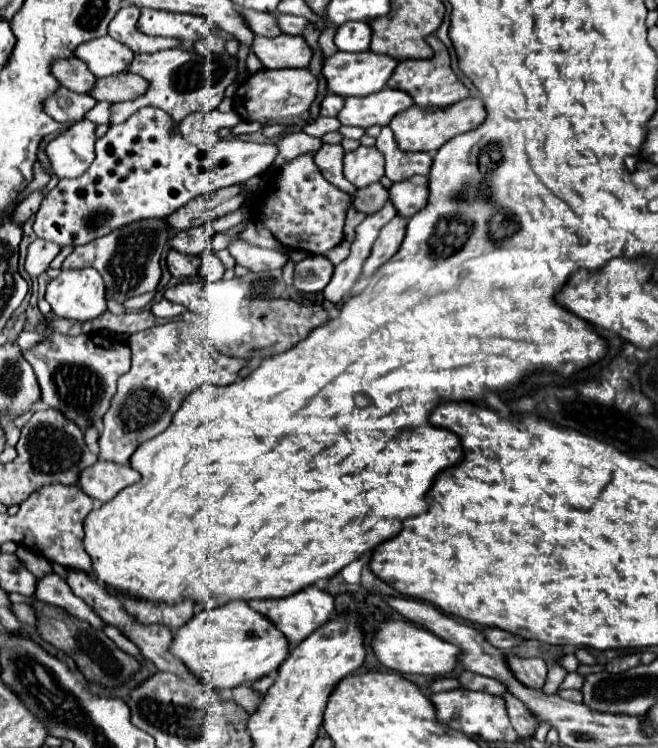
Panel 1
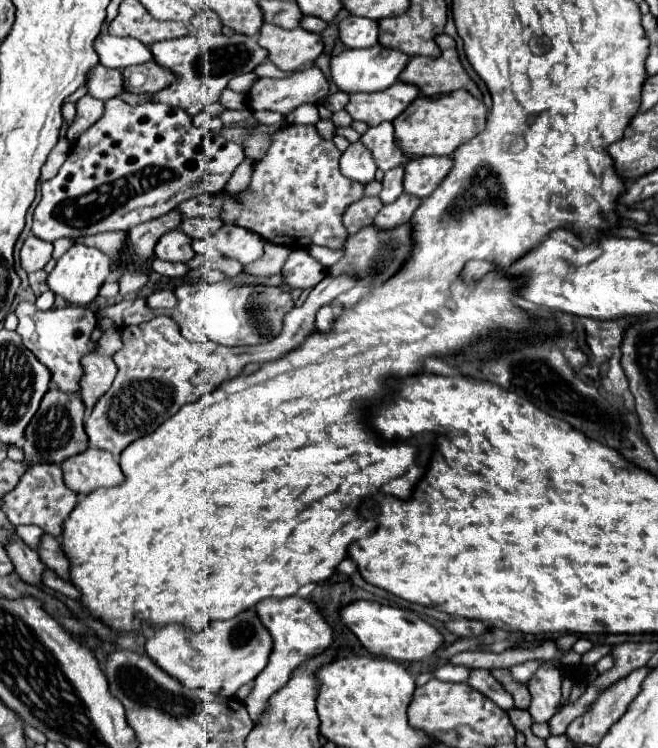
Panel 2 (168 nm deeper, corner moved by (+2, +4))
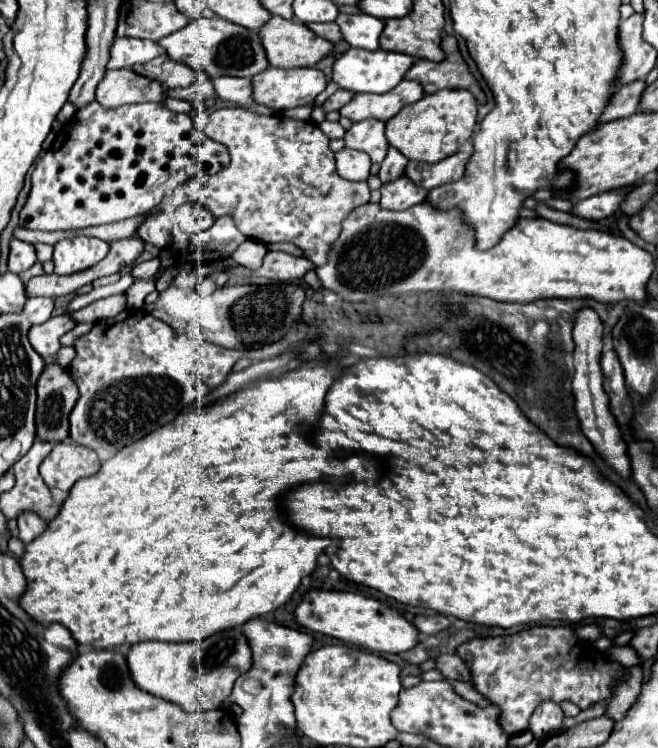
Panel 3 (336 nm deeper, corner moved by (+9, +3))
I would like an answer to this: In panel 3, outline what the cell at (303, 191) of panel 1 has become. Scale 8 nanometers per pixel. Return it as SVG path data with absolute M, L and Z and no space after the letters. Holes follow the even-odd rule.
M228 106L228 108L212 110L212 112L208 114L208 118L210 118L210 122L208 122L208 128L204 130L204 134L206 134L206 138L212 138L212 140L222 142L224 146L228 146L228 152L230 152L230 166L226 166L226 168L220 170L218 174L196 174L194 178L190 178L190 180L186 180L184 184L176 186L174 192L172 192L172 196L170 196L172 204L180 206L180 204L184 204L184 202L200 202L200 204L206 206L216 218L218 218L218 216L224 216L224 214L232 216L232 218L236 220L238 230L240 230L244 236L248 236L248 238L252 238L252 240L258 240L258 242L292 242L292 244L296 244L296 246L304 252L304 258L308 258L310 262L314 262L314 266L322 266L322 264L326 262L328 252L330 252L330 244L332 244L332 242L338 238L338 234L340 234L342 218L346 218L346 216L350 214L352 208L362 206L362 204L366 204L366 202L370 200L370 188L368 188L368 184L366 184L366 182L350 182L350 180L344 180L344 178L340 178L340 176L336 174L334 152L328 148L328 142L330 142L330 140L328 140L328 136L318 128L318 124L314 124L314 122L310 122L310 120L308 120L308 122L292 120L292 118L280 116L280 114L262 116L262 114L244 110L244 108L240 108L240 106Z

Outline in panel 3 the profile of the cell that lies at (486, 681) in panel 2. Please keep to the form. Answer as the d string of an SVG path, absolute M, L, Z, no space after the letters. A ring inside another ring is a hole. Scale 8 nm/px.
M442 654L442 656L438 656L436 658L436 670L440 670L446 678L470 682L468 668L462 662L462 658L458 658L458 654Z

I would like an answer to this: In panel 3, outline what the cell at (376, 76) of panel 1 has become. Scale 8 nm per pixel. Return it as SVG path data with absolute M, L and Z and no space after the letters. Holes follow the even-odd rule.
M350 48L346 54L342 54L336 62L334 62L334 70L332 70L332 80L342 89L350 90L354 93L377 93L384 94L390 92L408 72L408 68L414 64L414 58L410 58L408 54L400 54L400 52L384 52L384 50L376 50L376 52L368 52L362 48Z

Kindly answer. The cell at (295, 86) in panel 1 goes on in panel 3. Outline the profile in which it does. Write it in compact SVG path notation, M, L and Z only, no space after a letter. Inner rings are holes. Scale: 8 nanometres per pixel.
M266 68L252 78L252 100L274 112L314 106L314 98L326 88L326 76L318 68Z

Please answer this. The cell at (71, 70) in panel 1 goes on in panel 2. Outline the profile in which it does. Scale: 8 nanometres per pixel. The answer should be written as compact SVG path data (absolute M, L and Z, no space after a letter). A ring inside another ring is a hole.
M95 65L85 81L87 93L95 99L107 101L111 97L117 97L123 93L123 77L119 69L107 69L103 65Z

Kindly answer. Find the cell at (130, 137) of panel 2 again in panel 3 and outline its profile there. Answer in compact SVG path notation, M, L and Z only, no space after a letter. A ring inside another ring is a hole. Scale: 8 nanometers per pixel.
M90 102L78 110L58 132L50 150L42 152L32 172L32 188L20 210L20 226L30 230L78 230L140 216L158 206L162 196L198 172L214 174L230 162L226 146L194 130L188 114L178 114L162 104L142 102L120 108L104 108Z

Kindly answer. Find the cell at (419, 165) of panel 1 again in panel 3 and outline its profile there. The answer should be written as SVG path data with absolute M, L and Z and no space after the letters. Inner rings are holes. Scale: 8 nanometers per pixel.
M366 118L362 122L354 122L350 130L346 130L344 142L352 150L366 152L372 162L382 162L386 156L388 140L385 136L385 123L376 118Z

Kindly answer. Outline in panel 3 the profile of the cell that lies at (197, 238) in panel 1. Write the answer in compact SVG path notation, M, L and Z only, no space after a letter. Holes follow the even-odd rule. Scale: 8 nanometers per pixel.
M190 202L190 204L178 206L176 222L178 222L180 230L184 230L188 234L196 234L196 232L208 230L214 224L214 216L204 206L198 206L196 202Z

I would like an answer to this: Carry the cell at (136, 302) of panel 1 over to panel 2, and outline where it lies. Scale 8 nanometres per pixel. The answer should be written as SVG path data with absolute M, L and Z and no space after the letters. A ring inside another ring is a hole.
M125 273L119 281L119 287L121 287L119 295L125 297L125 299L133 297L133 295L139 293L141 287L145 287L145 283L147 283L147 275L143 275L143 273Z

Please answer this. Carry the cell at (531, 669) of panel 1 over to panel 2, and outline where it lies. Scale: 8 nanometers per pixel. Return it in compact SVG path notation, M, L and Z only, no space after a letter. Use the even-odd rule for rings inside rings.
M541 661L537 673L529 679L527 689L531 693L529 713L535 723L549 721L561 707L561 679L563 671L557 661Z

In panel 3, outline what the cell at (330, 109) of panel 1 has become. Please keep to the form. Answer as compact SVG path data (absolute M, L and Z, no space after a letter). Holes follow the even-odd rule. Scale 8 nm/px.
M336 90L324 104L322 104L322 108L324 108L324 112L332 112L332 110L340 110L342 106L346 106L350 100L354 98L354 92L350 92L350 90Z

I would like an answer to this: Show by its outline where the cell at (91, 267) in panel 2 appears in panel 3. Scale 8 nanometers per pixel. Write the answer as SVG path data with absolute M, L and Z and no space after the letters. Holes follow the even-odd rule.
M74 236L64 238L54 246L54 272L56 274L74 274L78 270L86 270L100 262L110 250L110 244L100 238Z

